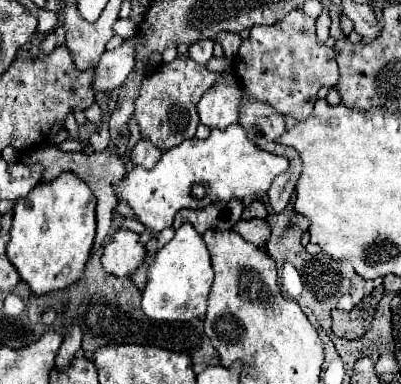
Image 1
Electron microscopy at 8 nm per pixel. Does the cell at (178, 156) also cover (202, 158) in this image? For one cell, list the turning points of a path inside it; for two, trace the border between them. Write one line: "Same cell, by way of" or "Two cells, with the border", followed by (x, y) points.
Same cell, by way of (192, 159)

